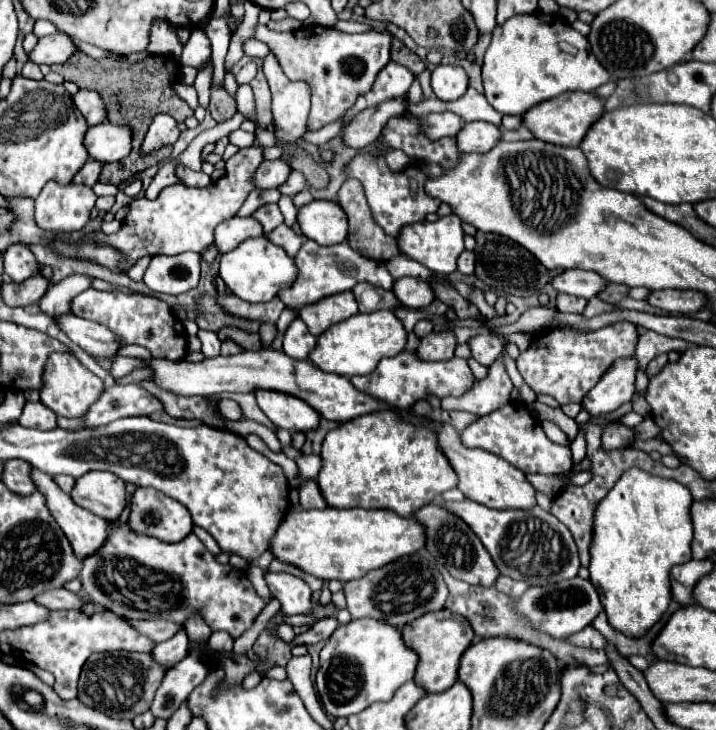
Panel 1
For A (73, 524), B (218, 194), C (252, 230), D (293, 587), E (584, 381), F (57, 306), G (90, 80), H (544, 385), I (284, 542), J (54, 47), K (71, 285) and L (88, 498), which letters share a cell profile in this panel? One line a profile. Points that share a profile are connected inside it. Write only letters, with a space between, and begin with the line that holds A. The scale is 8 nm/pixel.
A
B
C
D
E H
F K
G
I
J
L

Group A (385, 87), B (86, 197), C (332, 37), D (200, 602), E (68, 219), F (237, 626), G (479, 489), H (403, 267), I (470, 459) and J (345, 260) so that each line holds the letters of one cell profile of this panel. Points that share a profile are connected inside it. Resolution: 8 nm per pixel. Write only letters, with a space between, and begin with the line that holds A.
A
B E
C
D F
G I
H
J

